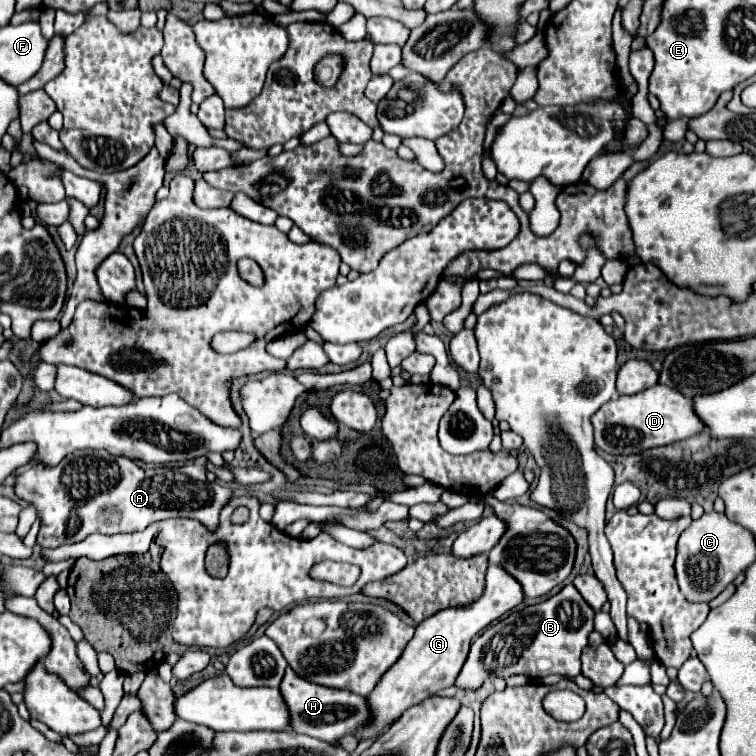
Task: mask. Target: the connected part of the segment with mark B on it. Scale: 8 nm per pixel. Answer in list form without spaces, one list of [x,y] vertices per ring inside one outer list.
[[[568,584],[552,598],[520,612],[510,612],[506,618],[476,636],[454,686],[460,690],[478,690],[490,672],[500,678],[514,674],[524,674],[528,678],[542,678],[548,674],[578,676],[580,652],[586,646],[588,634],[594,630],[592,620],[594,610],[586,604],[580,592]]]

